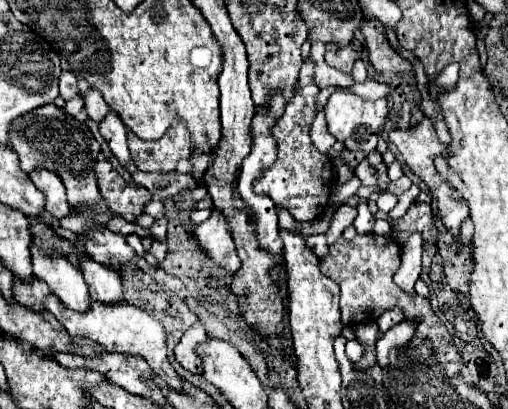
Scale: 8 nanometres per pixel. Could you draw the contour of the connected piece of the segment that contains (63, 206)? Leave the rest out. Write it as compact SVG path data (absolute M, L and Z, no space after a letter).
M36 169L32 171L32 175L28 175L32 179L32 183L36 185L36 189L40 189L46 197L46 211L52 213L54 217L62 219L70 213L70 205L66 199L66 187L60 181L60 177L52 171L44 171L44 169Z

